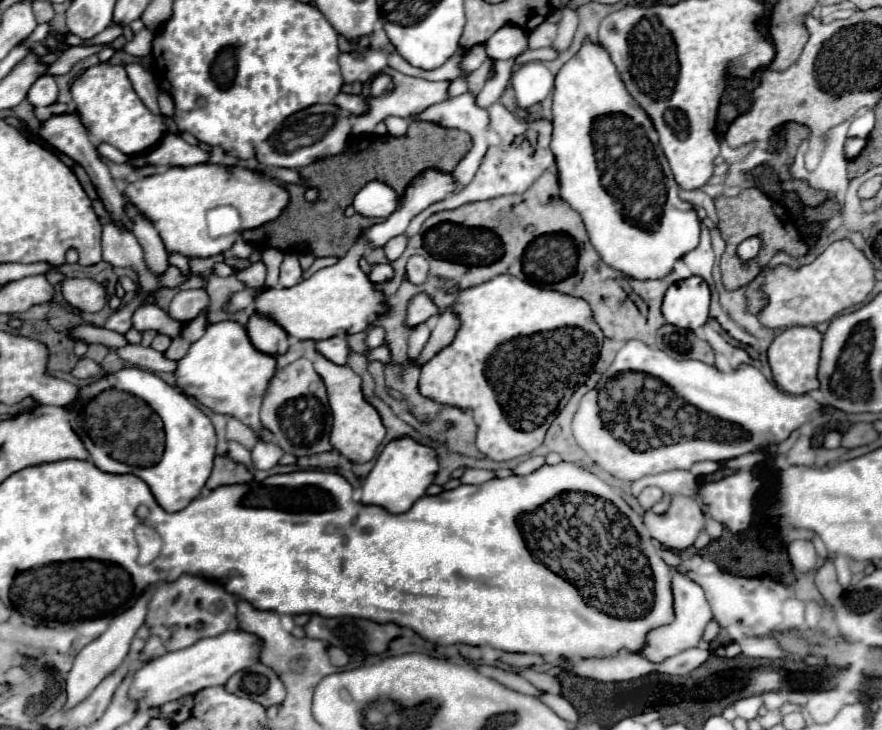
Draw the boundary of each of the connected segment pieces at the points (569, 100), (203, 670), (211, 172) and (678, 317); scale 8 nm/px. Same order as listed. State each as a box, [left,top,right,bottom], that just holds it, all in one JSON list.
[[552,38,700,278],[130,630,260,710],[124,164,288,258],[662,276,710,330]]

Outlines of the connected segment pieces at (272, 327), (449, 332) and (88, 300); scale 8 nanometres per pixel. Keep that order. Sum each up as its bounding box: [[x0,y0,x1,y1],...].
[[246,312,288,356],[418,310,460,366],[46,268,106,312]]

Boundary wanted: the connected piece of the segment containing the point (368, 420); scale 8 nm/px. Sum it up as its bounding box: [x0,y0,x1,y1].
[314,352,386,464]

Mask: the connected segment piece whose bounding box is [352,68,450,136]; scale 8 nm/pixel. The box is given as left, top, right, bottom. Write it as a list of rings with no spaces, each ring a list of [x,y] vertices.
[[[384,68],[386,74],[392,76],[392,82],[394,82],[394,88],[382,96],[366,96],[368,98],[368,104],[370,104],[370,112],[368,116],[360,116],[358,122],[352,126],[352,132],[354,136],[370,136],[374,132],[374,126],[378,122],[382,122],[384,118],[388,116],[402,116],[402,118],[408,118],[432,104],[438,104],[442,100],[446,100],[446,88],[450,82],[430,82],[430,80],[424,80],[424,78],[414,78],[414,76],[406,76],[406,74],[400,74],[392,68]]]

